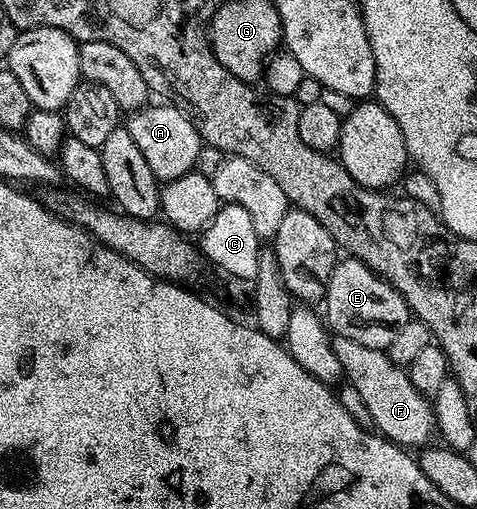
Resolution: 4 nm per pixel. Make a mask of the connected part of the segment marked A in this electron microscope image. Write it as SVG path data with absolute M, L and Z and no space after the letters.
M148 104L142 110L134 111L128 117L131 119L126 119L125 125L129 136L133 136L137 148L141 148L141 153L145 155L149 168L153 168L153 176L160 183L165 183L177 180L177 176L192 173L199 165L199 153L203 151L205 143L183 111L174 104L159 105L163 106Z

